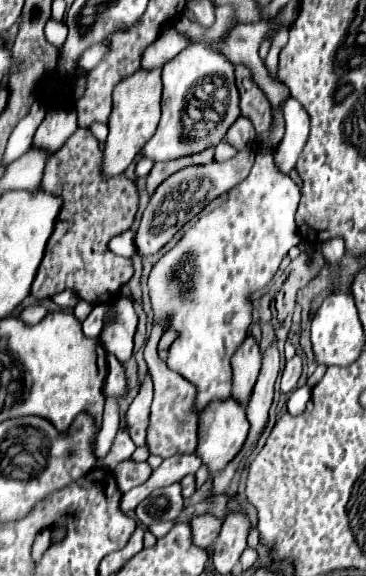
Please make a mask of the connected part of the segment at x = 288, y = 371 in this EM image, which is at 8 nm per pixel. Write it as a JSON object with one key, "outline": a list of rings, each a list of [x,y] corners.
{"outline":[[[294,357],[286,363],[284,371],[282,371],[282,377],[280,381],[280,389],[282,393],[290,393],[296,389],[296,383],[300,379],[300,373],[302,373],[302,363],[300,363],[300,357]]]}

